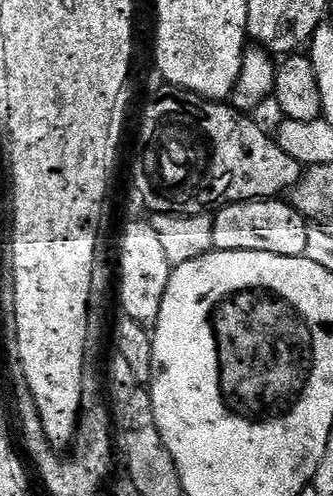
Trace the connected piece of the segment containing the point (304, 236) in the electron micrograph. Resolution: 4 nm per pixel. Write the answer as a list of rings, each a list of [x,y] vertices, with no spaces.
[[[256,198],[250,202],[231,202],[222,205],[216,213],[212,215],[215,250],[251,250],[299,258],[310,249],[310,223],[288,201]]]

